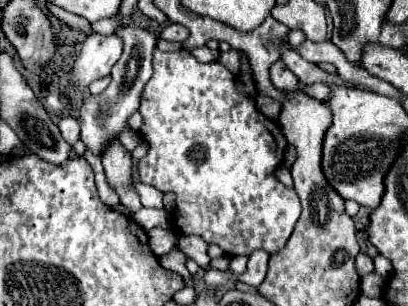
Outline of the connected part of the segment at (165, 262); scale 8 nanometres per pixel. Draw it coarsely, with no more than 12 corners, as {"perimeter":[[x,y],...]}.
{"perimeter":[[175,246],[161,258],[161,266],[183,276],[193,286],[193,276],[185,266],[189,258]]}

